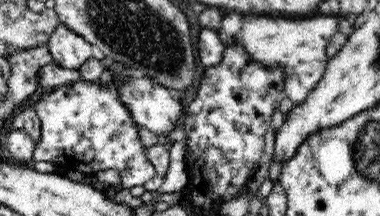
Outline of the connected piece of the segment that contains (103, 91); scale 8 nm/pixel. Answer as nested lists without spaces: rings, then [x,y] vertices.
[[[81,80],[61,86],[37,101],[34,108],[41,122],[41,140],[33,151],[33,161],[47,161],[57,165],[64,173],[69,170],[81,171],[88,176],[94,176],[97,171],[105,169],[117,169],[121,185],[127,190],[137,185],[145,186],[149,179],[155,177],[156,169],[147,161],[147,148],[141,143],[139,124],[133,120],[127,104],[121,102],[119,90],[113,81],[109,85],[101,85],[99,81]]]

